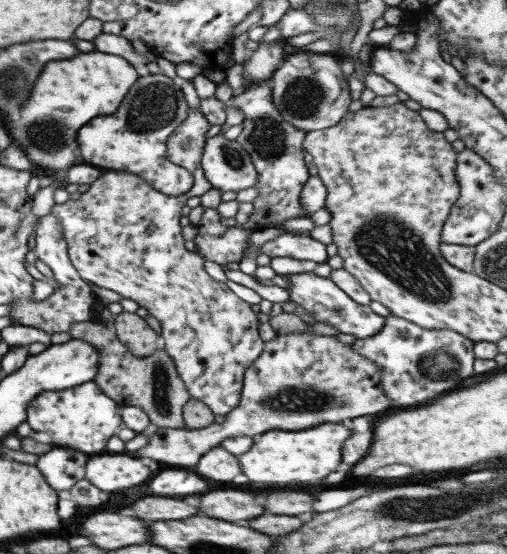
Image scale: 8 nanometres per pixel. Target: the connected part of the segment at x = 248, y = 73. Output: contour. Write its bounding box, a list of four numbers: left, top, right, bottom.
[243,39,287,84]

